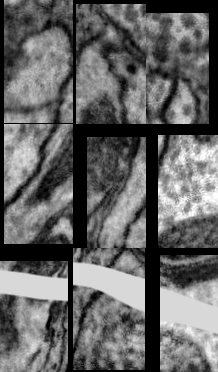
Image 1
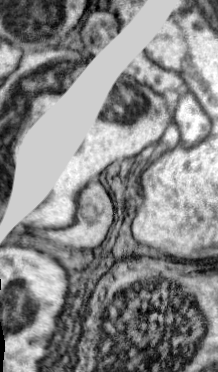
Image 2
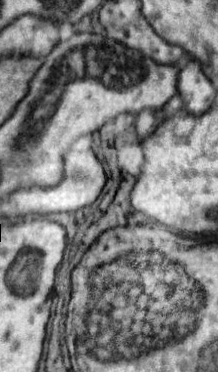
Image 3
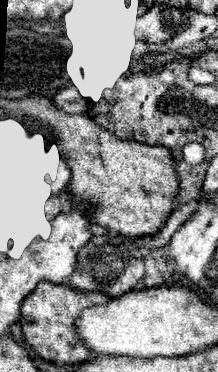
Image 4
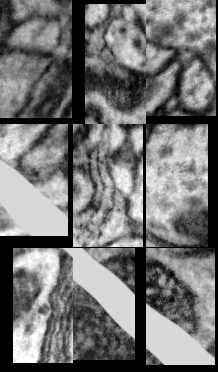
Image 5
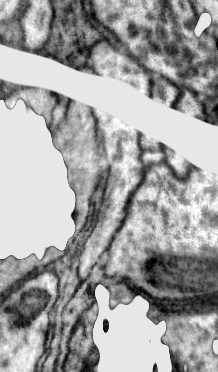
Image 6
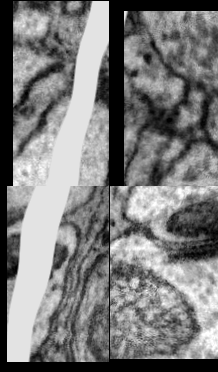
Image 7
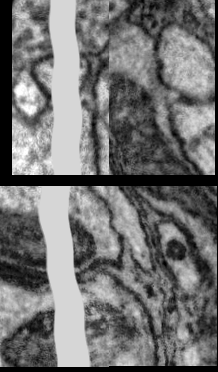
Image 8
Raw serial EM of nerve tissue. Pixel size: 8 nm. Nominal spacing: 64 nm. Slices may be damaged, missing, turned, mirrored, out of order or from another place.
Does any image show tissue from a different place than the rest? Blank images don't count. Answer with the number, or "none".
4

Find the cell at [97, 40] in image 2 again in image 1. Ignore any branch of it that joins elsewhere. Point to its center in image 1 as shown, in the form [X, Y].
[138, 92]

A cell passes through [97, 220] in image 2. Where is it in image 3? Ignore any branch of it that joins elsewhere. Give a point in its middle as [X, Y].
[84, 181]

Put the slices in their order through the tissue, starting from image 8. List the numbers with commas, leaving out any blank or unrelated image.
8, 1, 6, 7, 5, 3, 2

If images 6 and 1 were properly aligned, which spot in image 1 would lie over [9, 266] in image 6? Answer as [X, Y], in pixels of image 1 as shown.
[23, 220]

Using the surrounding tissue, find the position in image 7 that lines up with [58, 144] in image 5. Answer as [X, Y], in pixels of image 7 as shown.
[45, 155]

